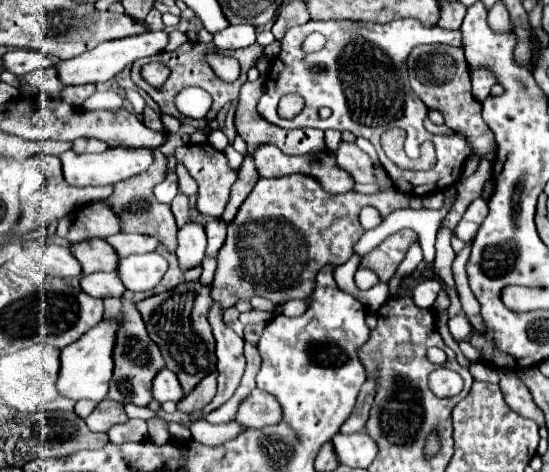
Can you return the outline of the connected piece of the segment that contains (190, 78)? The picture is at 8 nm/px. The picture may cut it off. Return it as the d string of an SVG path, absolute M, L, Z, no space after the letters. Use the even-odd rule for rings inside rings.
M185 43L185 45L181 45L179 49L175 49L173 53L165 53L165 51L163 51L163 53L159 53L159 55L155 55L155 57L139 59L139 61L135 61L135 63L133 63L133 67L131 67L133 83L151 95L151 99L159 105L161 113L175 115L181 123L187 123L187 125L193 125L193 127L199 127L199 121L197 121L197 119L189 119L189 117L181 115L181 113L177 111L177 107L175 107L175 103L173 103L173 101L175 101L175 95L177 95L181 89L185 89L185 87L201 87L201 89L205 89L205 91L211 95L211 99L213 99L213 105L211 105L209 113L205 115L205 127L207 127L207 123L209 123L211 119L215 119L217 111L219 111L223 105L233 103L233 101L237 101L237 99L239 99L239 89L241 89L241 85L247 81L247 71L257 63L259 55L263 53L263 45L253 43L251 47L237 49L237 51L229 51L229 55L237 57L237 59L239 59L239 63L241 63L241 75L239 75L239 79L237 79L237 81L233 81L233 83L225 83L225 81L221 81L221 79L213 73L213 69L209 67L209 63L205 61L205 53L207 53L209 49L215 49L215 47L213 47L213 45L203 45L203 43ZM149 61L163 61L163 63L169 67L169 71L171 71L171 73L169 73L169 77L167 77L167 81L165 81L159 89L151 87L151 85L141 77L141 67L143 67L145 63L149 63Z

